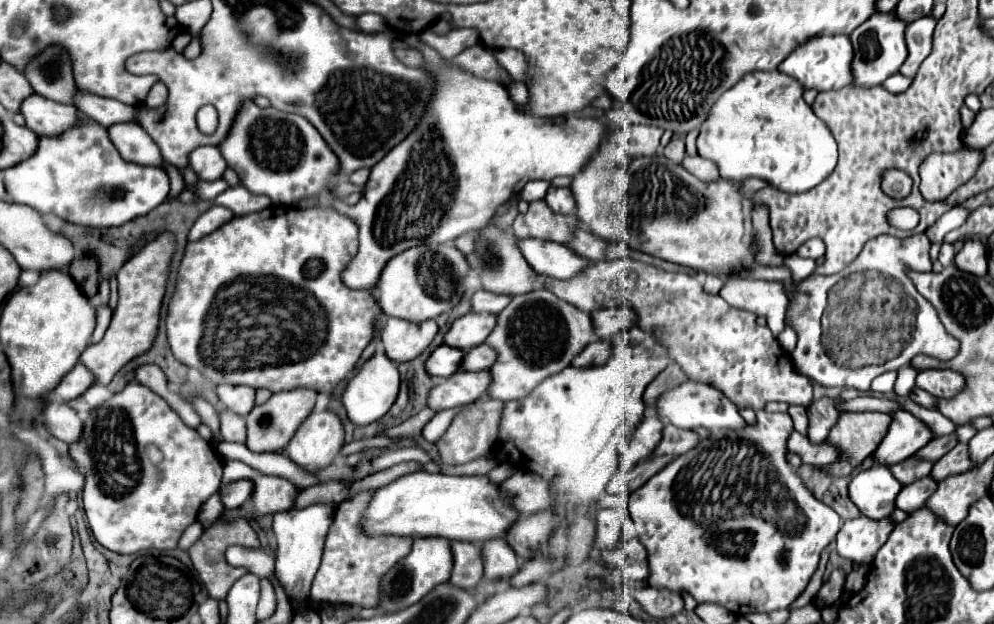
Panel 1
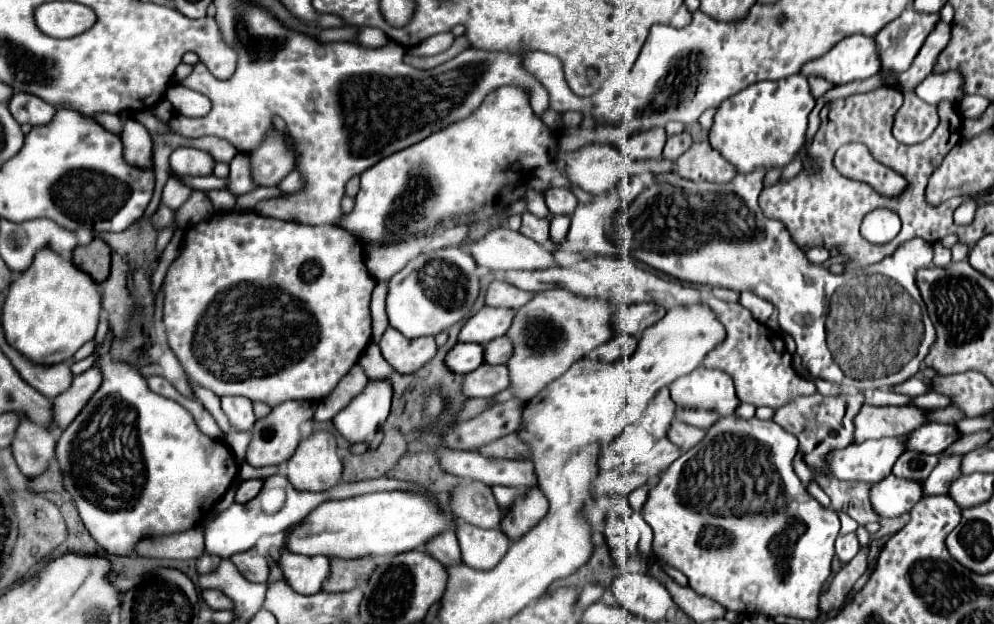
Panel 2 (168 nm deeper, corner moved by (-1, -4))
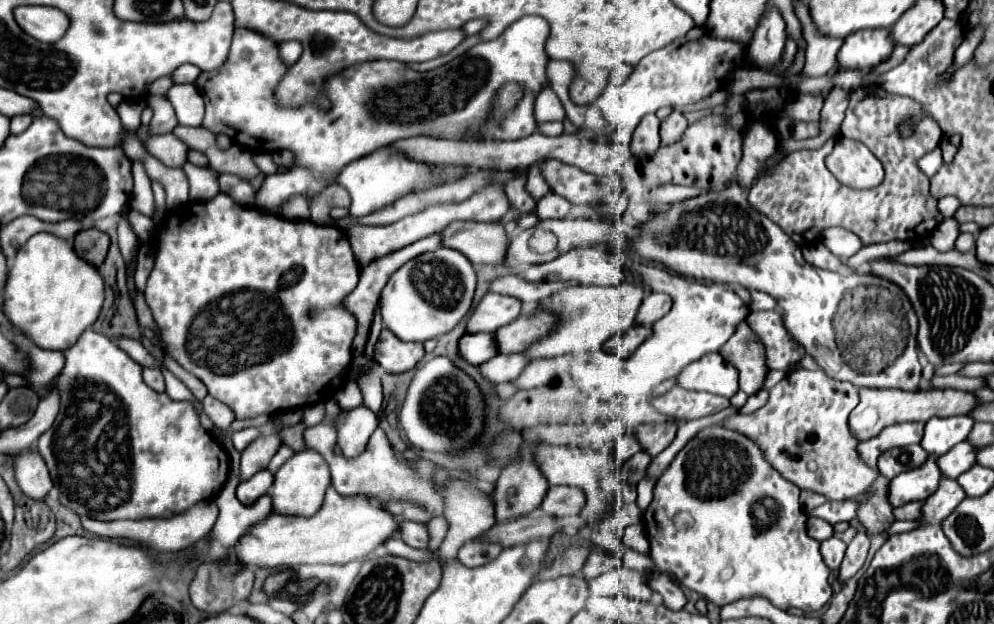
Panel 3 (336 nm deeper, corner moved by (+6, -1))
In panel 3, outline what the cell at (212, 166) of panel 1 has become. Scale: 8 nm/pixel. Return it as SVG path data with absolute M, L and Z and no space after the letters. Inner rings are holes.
M140 126L136 136L142 140L146 150L158 158L168 168L180 168L188 162L188 146L178 140L174 134L162 134L162 136L148 136L148 126Z

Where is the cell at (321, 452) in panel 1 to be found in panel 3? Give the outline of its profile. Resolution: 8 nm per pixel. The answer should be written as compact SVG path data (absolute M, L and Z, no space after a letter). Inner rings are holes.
M304 448L294 452L274 474L274 484L270 496L274 502L274 510L280 514L296 514L296 516L312 516L324 500L324 492L330 486L330 468L322 454L312 448Z

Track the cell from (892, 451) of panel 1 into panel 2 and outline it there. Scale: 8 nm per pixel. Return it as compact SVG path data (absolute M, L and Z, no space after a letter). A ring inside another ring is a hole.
M927 423L913 433L909 433L907 449L919 451L919 453L933 453L939 455L945 449L949 449L955 439L959 437L959 431L955 425L943 425L943 423Z

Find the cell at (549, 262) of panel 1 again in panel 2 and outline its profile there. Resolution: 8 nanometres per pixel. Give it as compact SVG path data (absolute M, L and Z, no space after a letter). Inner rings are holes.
M497 227L489 231L485 237L475 239L467 245L469 253L477 261L477 265L483 265L491 271L511 271L511 269L549 269L555 265L553 253L545 249L543 245L523 237L519 231L511 231L509 227Z

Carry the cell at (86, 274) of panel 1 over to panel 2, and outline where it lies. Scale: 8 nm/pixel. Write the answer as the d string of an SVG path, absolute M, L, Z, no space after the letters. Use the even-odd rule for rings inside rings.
M93 239L85 247L77 247L73 251L73 263L89 273L97 283L105 281L109 277L109 267L111 267L111 249L105 241Z

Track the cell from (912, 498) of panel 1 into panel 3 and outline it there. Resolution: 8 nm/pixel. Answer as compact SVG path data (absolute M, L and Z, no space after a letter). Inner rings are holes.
M960 442L960 446L954 446L948 450L948 454L942 454L936 462L946 478L958 478L962 472L966 472L970 466L974 466L976 458L976 448L970 446L968 442Z

